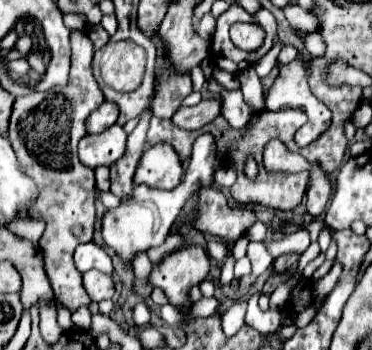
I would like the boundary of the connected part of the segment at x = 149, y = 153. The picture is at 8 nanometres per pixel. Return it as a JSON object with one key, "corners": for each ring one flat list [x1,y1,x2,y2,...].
{"corners":[[167,143,151,145,145,149,133,181,153,189,175,189,181,183,183,167,175,149]]}

